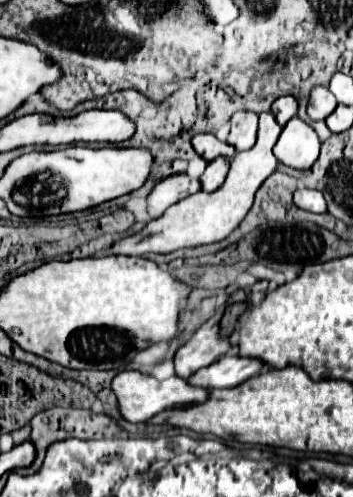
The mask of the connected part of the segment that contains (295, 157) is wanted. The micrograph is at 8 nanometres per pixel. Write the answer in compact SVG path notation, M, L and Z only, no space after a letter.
M298 117L286 123L278 143L274 145L274 155L278 161L294 169L310 169L318 159L318 151L320 139L316 131Z

